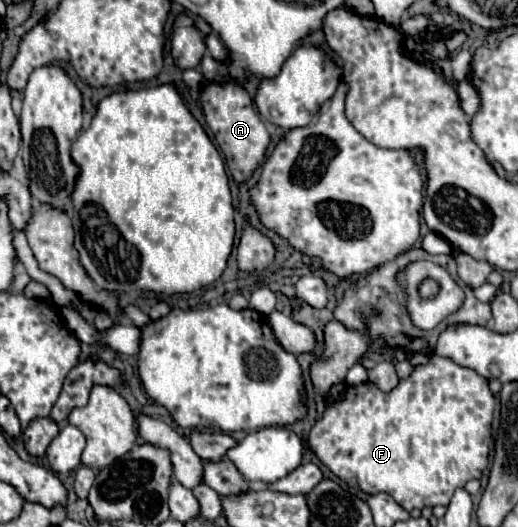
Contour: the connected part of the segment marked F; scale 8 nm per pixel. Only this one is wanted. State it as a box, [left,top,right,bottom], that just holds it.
[308,356,496,510]

